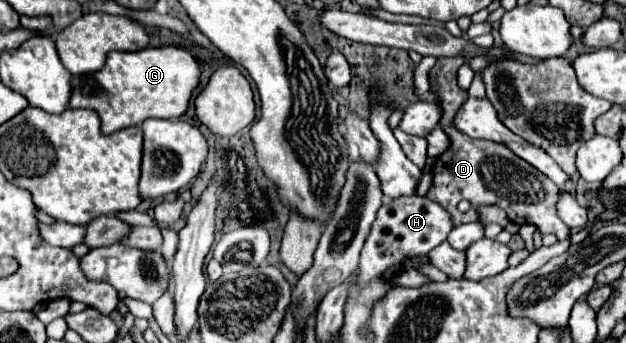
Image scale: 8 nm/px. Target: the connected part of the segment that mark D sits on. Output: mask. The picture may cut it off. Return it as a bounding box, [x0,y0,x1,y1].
[427,57,571,241]

